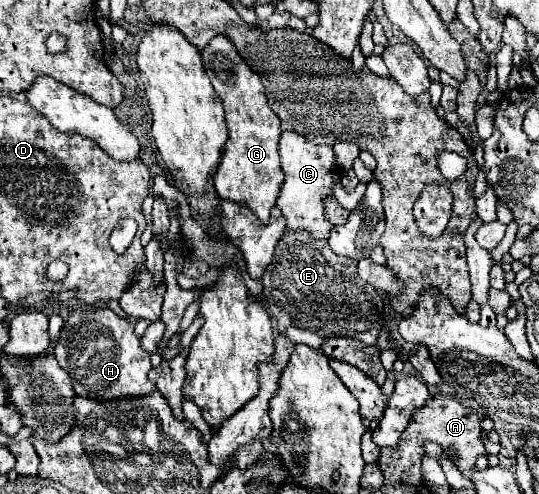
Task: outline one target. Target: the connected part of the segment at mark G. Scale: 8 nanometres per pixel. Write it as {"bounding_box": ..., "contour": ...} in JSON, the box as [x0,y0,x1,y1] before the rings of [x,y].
{"bounding_box":[201,35,283,221],"contour":[[[217,35],[211,43],[201,51],[205,71],[215,87],[215,93],[221,97],[225,107],[225,119],[229,127],[229,139],[225,143],[225,151],[221,163],[215,171],[213,183],[221,199],[243,201],[251,207],[251,211],[263,221],[269,221],[269,211],[275,205],[279,185],[283,181],[283,173],[279,167],[279,117],[267,103],[265,87],[261,77],[241,59],[237,49],[233,47],[227,35]]]}

